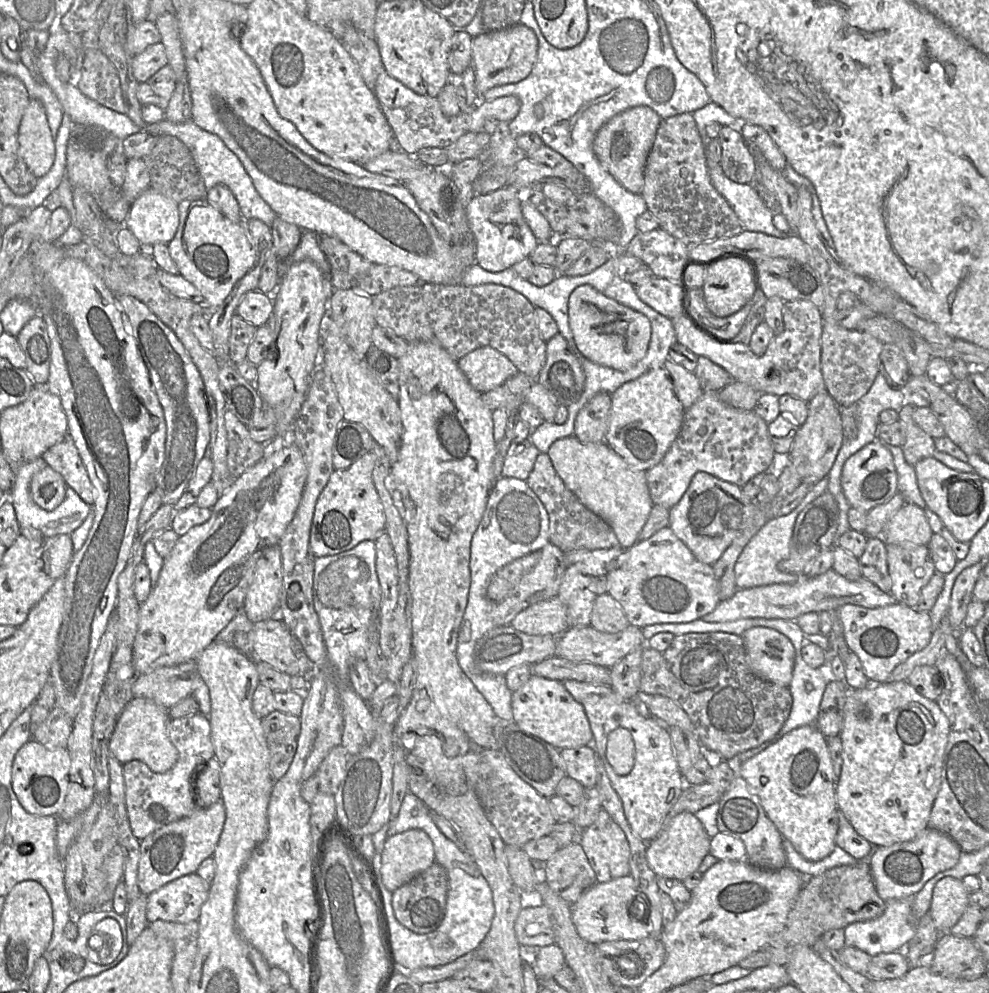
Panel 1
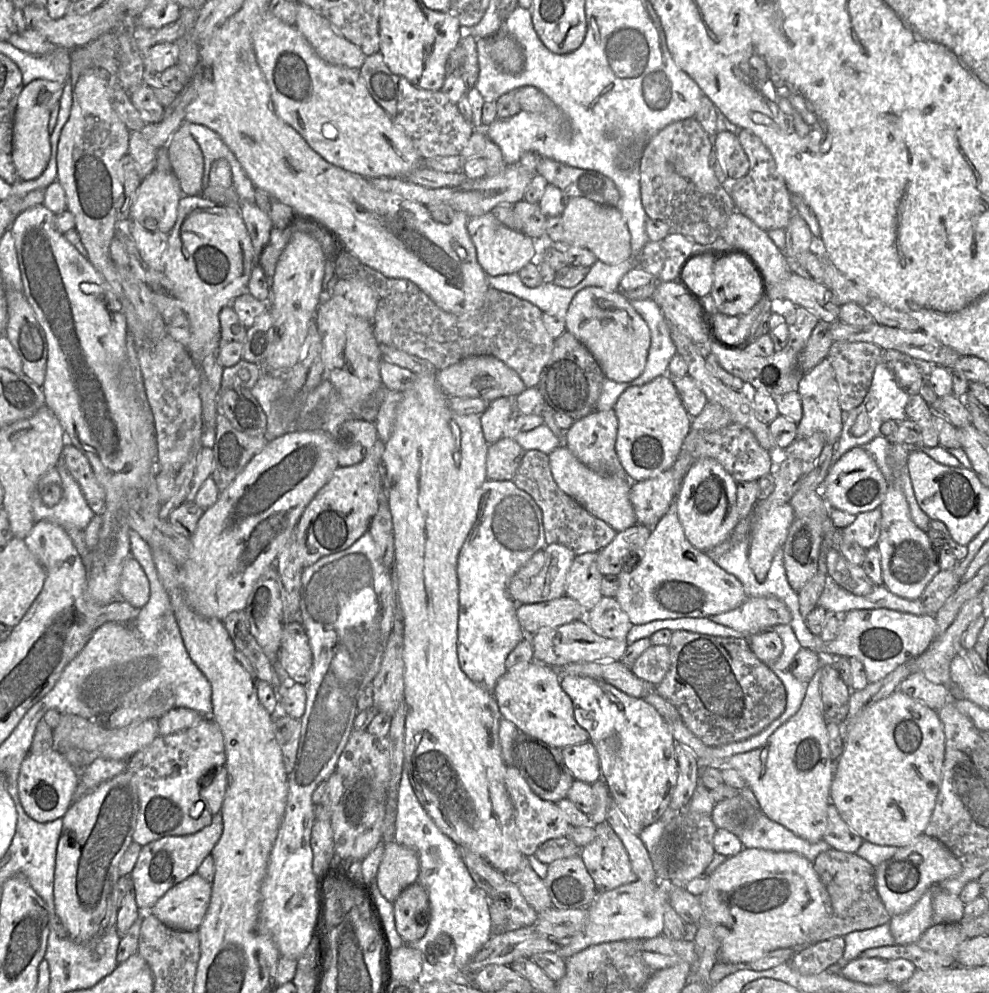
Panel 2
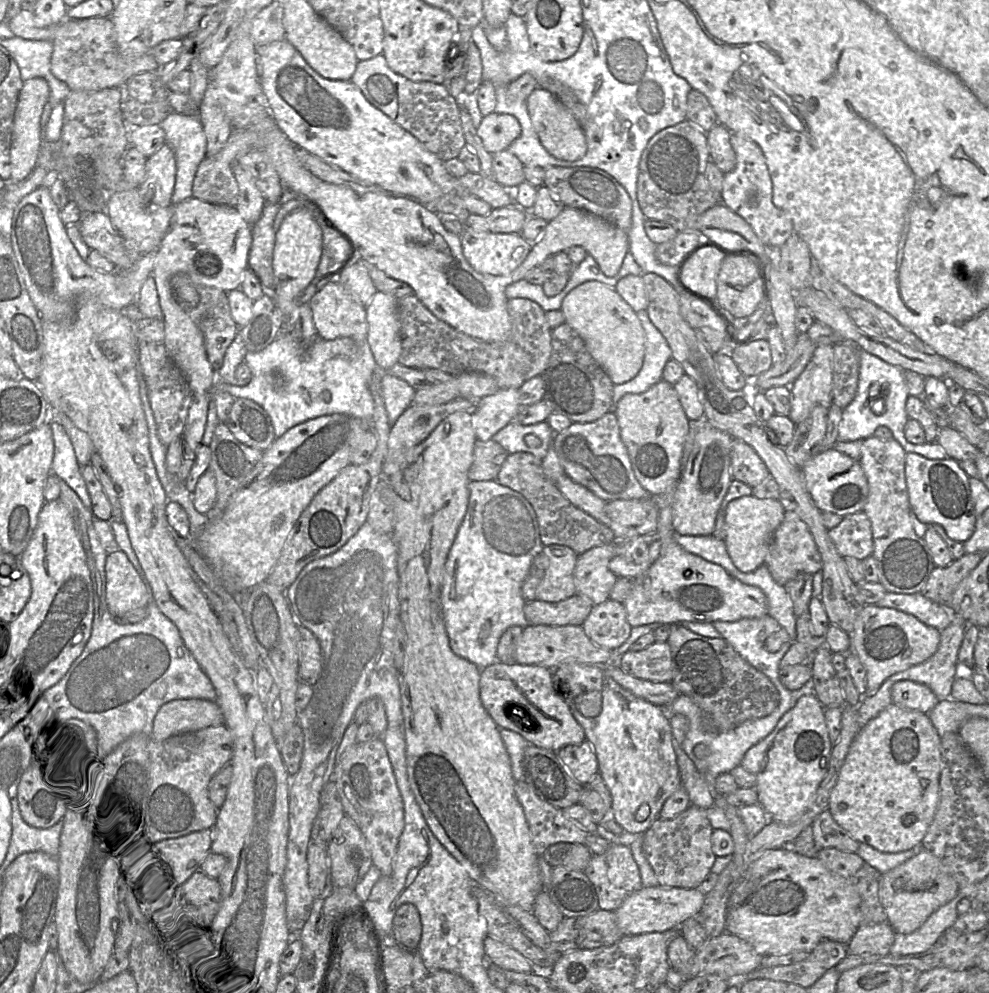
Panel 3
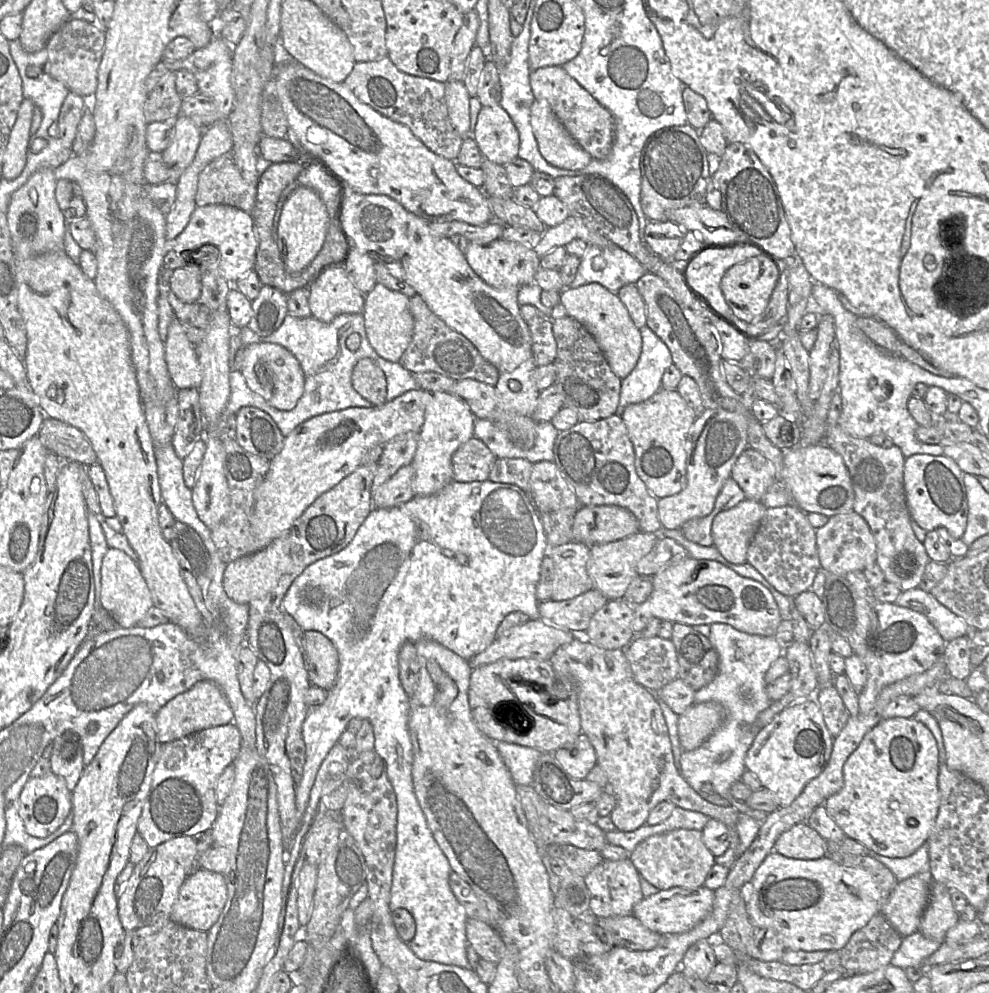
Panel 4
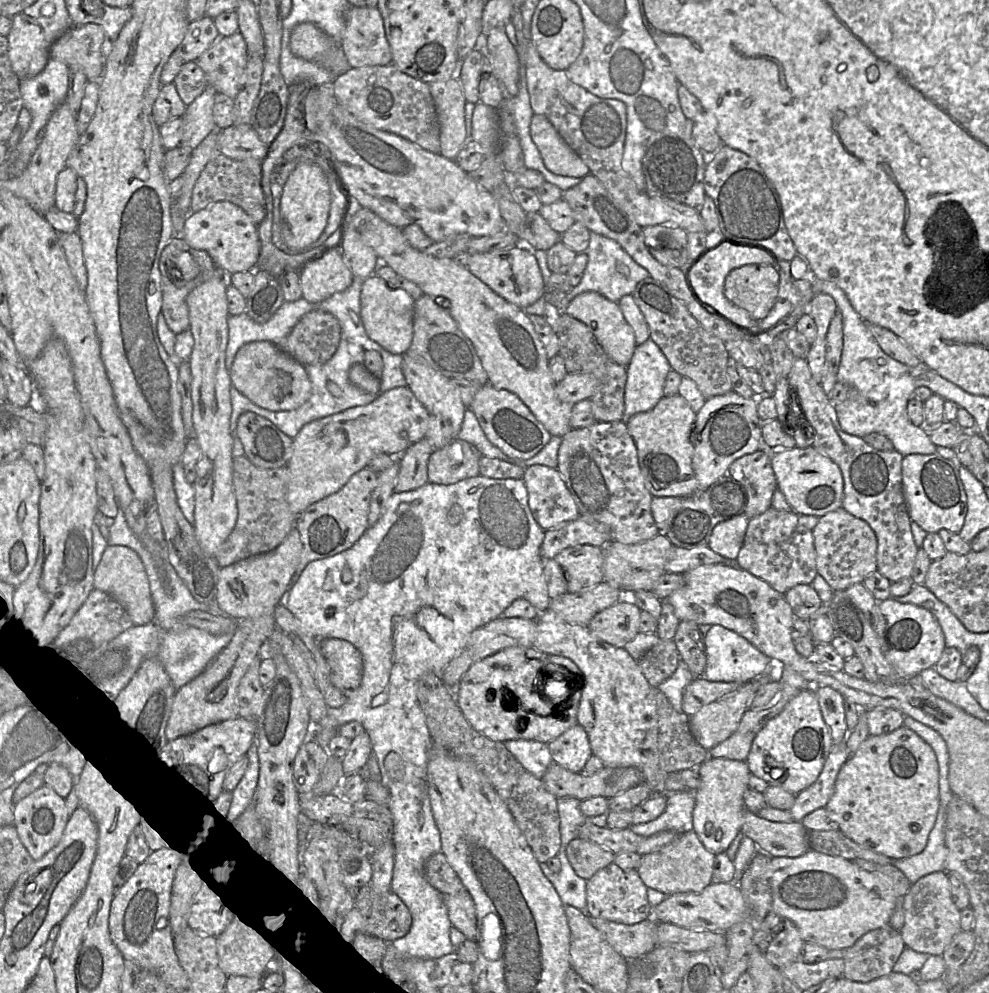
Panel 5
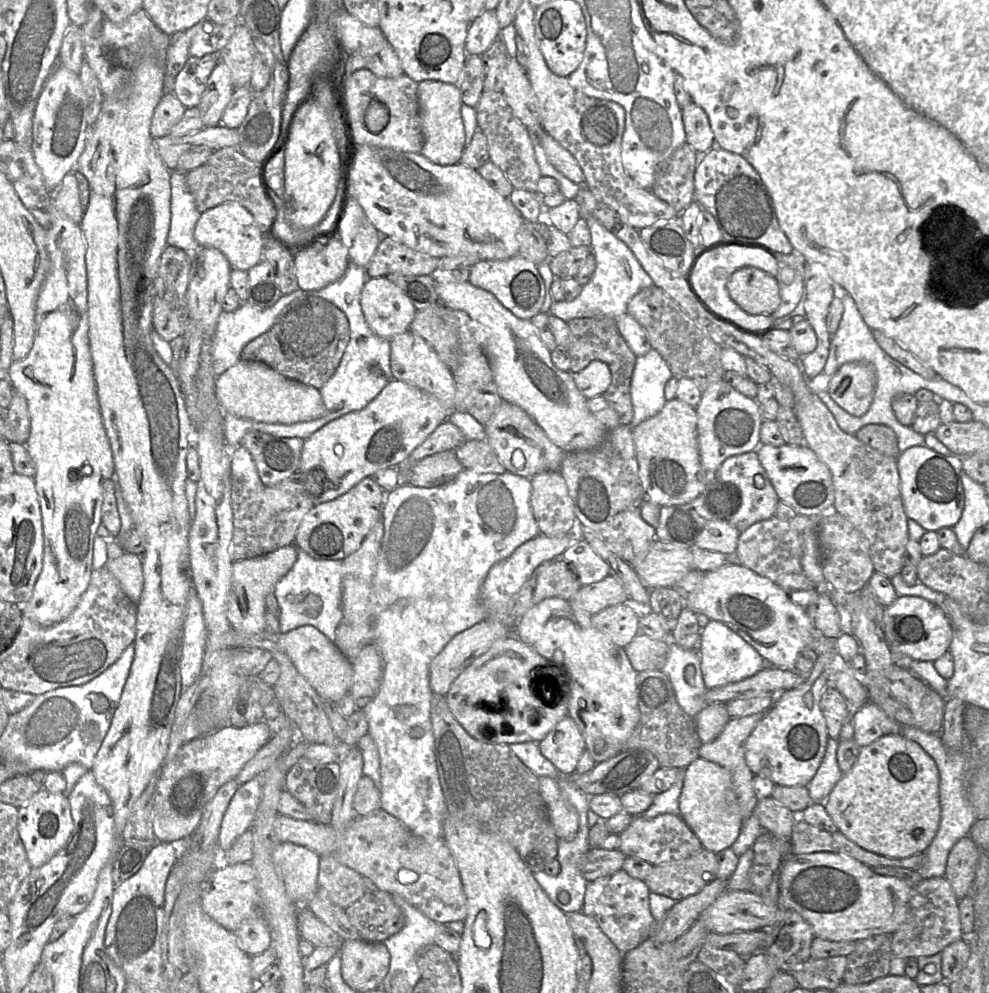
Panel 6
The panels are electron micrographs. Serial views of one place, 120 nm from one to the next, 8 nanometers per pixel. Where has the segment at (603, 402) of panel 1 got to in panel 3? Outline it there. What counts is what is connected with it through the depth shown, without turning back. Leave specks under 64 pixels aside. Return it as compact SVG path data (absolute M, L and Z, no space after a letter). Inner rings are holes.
M613 411L607 412L593 422L572 422L568 428L555 434L553 447L565 474L574 482L588 488L604 501L645 499L650 497L649 493L641 486L634 475L627 448L621 440L618 420Z

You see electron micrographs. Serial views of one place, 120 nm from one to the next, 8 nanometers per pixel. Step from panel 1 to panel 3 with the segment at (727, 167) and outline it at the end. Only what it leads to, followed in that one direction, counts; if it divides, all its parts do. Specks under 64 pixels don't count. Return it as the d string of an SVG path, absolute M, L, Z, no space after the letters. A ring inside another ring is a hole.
M720 123L706 132L710 160L723 173L732 171L736 164L736 155L730 142L730 134L731 132Z

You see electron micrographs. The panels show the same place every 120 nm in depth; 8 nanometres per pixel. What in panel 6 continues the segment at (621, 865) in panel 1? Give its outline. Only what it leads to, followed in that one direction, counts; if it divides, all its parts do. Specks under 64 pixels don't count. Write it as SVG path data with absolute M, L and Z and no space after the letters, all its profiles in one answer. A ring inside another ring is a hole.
M619 870L587 883L582 912L597 922L603 933L624 955L641 945L656 925L650 911L650 892L644 881Z

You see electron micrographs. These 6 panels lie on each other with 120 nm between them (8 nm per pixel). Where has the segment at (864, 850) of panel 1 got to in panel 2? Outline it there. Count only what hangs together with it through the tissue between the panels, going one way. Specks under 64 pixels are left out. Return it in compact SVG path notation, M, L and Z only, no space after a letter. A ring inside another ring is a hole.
M829 804L827 808L827 827L824 841L831 849L856 854L863 840L842 820L836 808Z

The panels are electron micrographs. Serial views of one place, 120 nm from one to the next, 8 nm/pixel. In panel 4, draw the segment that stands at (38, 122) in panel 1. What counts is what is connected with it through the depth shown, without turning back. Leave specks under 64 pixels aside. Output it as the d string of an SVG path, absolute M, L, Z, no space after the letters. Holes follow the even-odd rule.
M23 99L20 104L1 169L3 178L7 180L16 179L25 168L34 108L35 105L30 99Z

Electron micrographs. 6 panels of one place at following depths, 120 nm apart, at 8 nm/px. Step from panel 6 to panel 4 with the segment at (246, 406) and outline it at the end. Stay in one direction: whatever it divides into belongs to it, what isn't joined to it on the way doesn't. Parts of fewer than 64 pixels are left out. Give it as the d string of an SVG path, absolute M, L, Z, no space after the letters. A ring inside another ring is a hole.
M261 341L247 346L240 372L247 386L276 409L292 410L303 395L303 370L294 355L279 344Z

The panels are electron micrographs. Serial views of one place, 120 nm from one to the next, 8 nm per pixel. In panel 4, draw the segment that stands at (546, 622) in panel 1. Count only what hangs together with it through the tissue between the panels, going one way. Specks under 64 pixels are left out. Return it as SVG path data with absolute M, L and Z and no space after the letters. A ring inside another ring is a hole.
M597 589L564 601L547 600L539 603L539 615L556 627L582 635L589 626L595 612L609 600Z

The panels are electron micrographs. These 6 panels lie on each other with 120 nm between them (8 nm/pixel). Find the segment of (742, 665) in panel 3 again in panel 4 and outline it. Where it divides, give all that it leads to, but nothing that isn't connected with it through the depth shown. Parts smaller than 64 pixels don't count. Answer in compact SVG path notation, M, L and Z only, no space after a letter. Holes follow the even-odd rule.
M673 623L671 640L676 648L679 678L695 691L708 685L718 670L718 654L709 639L690 625Z

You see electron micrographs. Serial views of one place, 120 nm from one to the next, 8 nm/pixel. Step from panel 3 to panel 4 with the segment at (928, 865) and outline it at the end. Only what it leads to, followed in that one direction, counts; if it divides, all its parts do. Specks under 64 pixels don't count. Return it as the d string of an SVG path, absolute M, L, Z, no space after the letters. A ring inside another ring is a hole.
M927 876L898 881L883 904L882 915L902 937L918 931L928 903L930 881Z

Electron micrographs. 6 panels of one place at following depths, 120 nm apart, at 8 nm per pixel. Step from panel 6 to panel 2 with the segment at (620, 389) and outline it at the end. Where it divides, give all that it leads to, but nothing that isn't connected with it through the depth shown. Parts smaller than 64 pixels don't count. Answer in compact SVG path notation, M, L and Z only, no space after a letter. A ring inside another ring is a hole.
M567 330L554 339L551 357L536 386L545 400L545 406L578 420L597 410L605 375L588 348Z

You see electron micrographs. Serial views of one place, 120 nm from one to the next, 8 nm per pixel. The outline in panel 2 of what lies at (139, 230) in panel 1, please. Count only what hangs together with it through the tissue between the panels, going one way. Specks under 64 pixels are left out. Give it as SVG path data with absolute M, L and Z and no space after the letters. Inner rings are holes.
M154 169L141 180L136 190L129 219L139 222L149 231L160 231L169 234L177 219L177 208L182 190L176 175Z

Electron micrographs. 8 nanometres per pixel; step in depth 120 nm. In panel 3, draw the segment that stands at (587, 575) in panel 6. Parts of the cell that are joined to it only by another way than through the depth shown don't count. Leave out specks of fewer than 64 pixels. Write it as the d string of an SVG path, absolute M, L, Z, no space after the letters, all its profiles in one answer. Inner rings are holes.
M560 544L544 546L543 553L548 557L549 564L543 579L536 589L537 600L554 603L576 595L574 569L579 555L570 547Z

